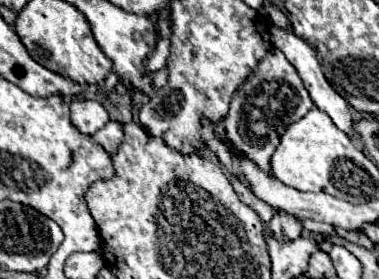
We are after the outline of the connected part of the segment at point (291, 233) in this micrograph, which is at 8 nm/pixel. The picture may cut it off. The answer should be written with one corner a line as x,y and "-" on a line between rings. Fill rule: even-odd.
277,210
273,220
267,226
277,238
283,238
287,242
299,238
301,230
303,230
301,220
297,216
293,216
293,214
289,214
289,212
283,212
283,210

